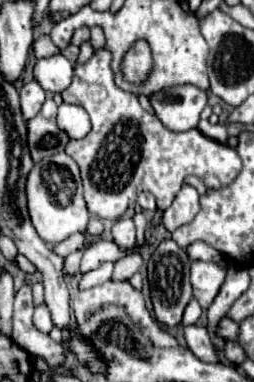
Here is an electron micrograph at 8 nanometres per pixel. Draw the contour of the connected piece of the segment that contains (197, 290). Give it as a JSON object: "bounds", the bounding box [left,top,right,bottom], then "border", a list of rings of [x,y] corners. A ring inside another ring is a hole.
{"bounds":[191,262,225,310],"border":[[[193,262],[191,264],[191,284],[193,298],[201,304],[203,310],[215,300],[221,284],[225,280],[225,268],[215,262]]]}

